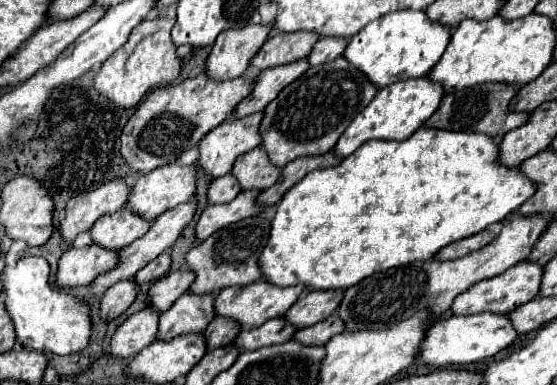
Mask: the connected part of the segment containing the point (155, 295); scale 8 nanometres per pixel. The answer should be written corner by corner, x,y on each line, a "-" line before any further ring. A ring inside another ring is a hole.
180,267
178,271
172,271
172,273
164,275
162,279
158,279
152,285
150,295
148,295
148,303
154,305
160,311
170,309
174,305
174,301
190,289
194,277
196,275
186,267

